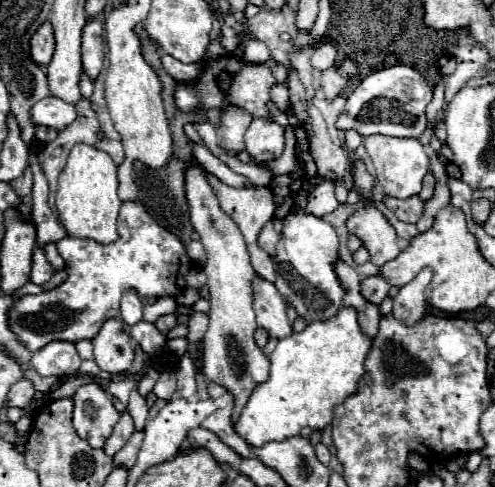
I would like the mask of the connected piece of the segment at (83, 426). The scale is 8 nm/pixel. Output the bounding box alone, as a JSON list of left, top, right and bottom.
[74,384,120,448]

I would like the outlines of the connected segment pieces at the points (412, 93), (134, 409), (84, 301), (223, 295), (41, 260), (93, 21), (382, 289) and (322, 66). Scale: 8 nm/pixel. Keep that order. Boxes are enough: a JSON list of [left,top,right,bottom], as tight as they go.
[[336,64,432,138],[128,390,148,431],[10,202,196,352],[184,166,270,424],[30,246,54,284],[82,18,104,80],[362,272,390,304],[312,44,336,70]]

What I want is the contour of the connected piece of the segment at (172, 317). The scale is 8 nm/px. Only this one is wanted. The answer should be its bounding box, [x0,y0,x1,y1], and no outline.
[156,314,176,336]

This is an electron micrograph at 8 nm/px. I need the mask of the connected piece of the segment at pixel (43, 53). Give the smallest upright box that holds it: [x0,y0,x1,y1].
[30,22,54,66]

